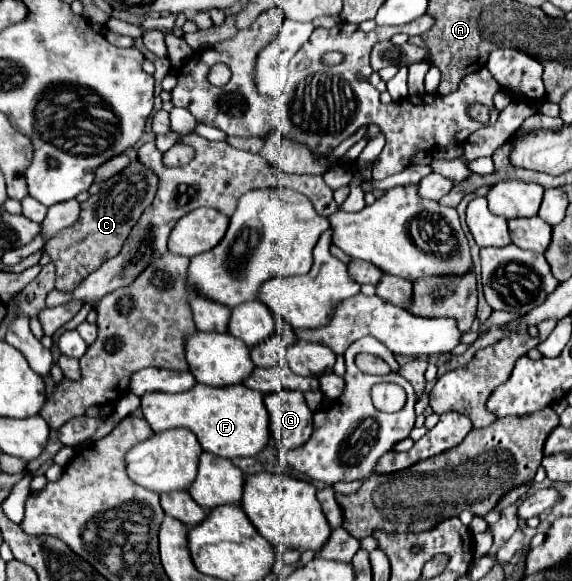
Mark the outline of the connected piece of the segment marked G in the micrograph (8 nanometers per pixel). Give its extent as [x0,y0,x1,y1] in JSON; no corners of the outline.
[264,390,314,450]

